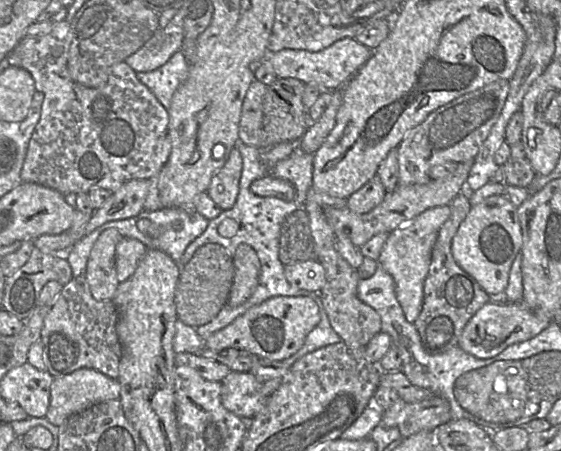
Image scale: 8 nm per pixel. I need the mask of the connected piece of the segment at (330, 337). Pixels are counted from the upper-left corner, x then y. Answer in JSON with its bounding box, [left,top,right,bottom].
[282,306,341,367]

